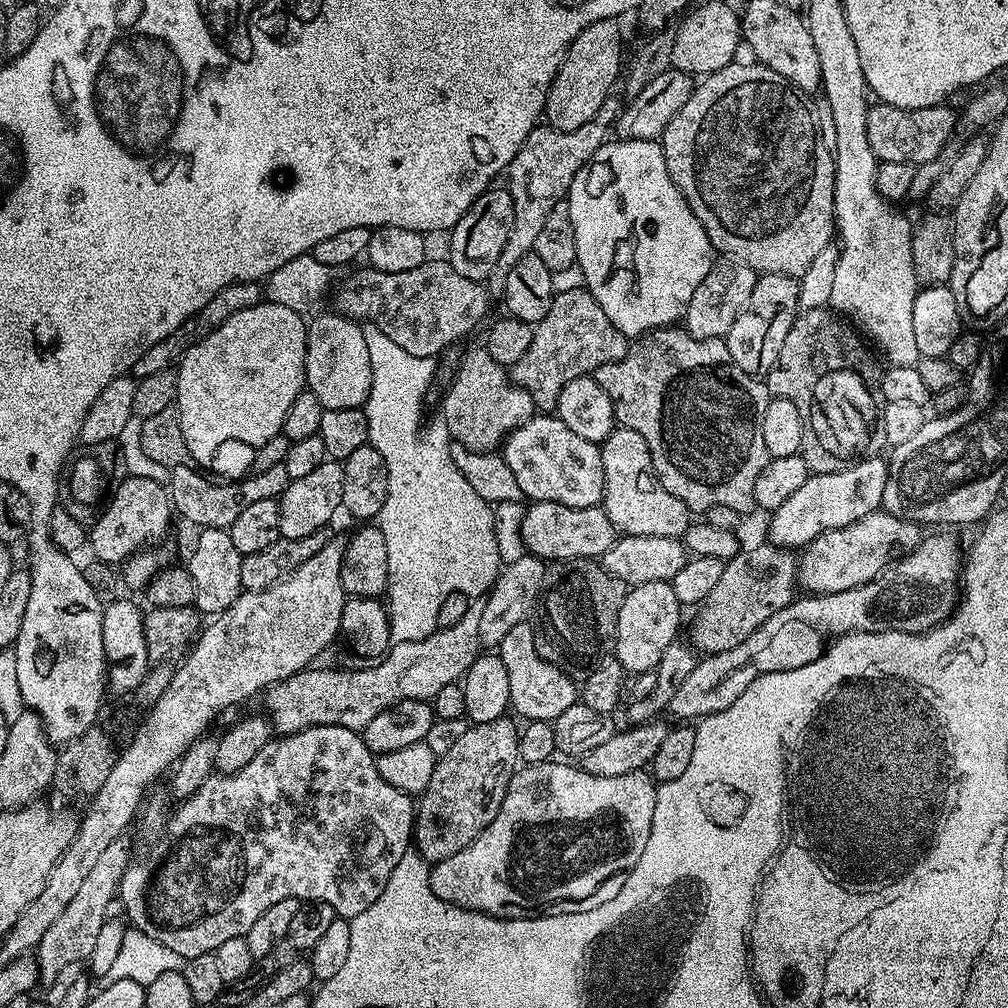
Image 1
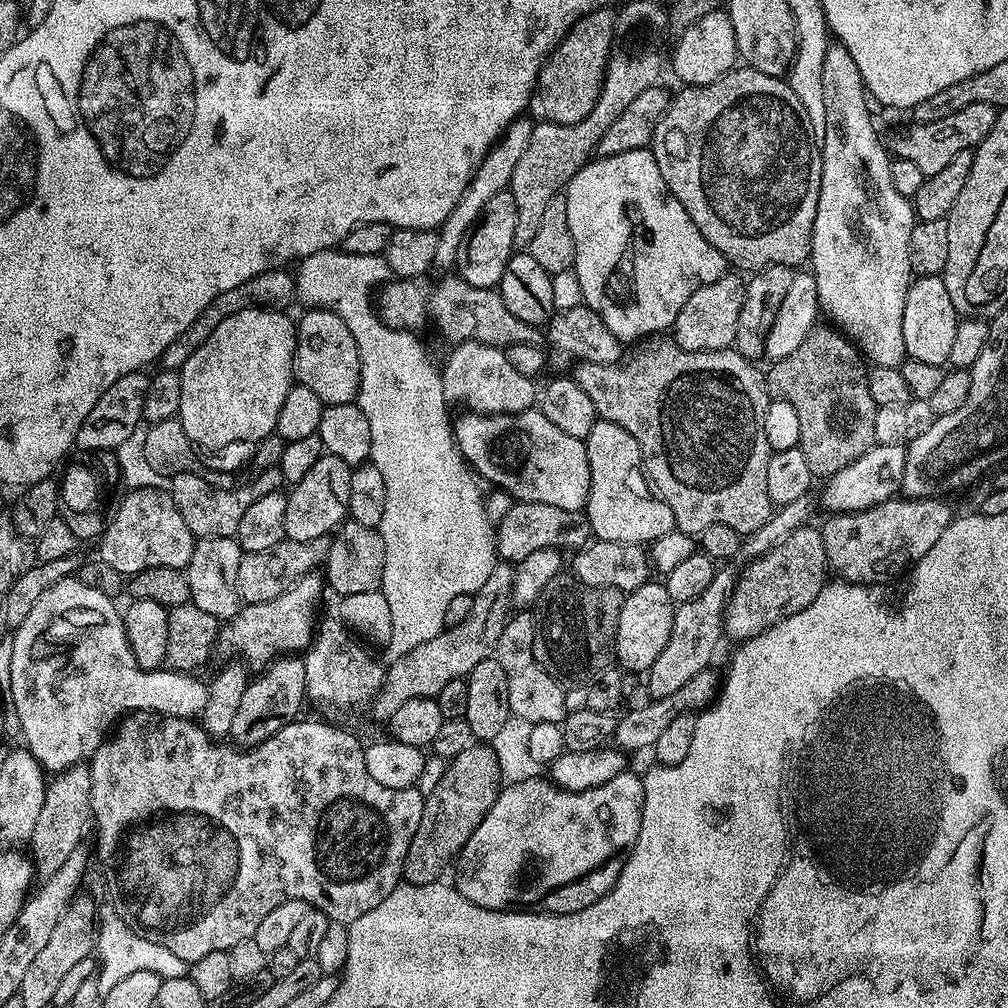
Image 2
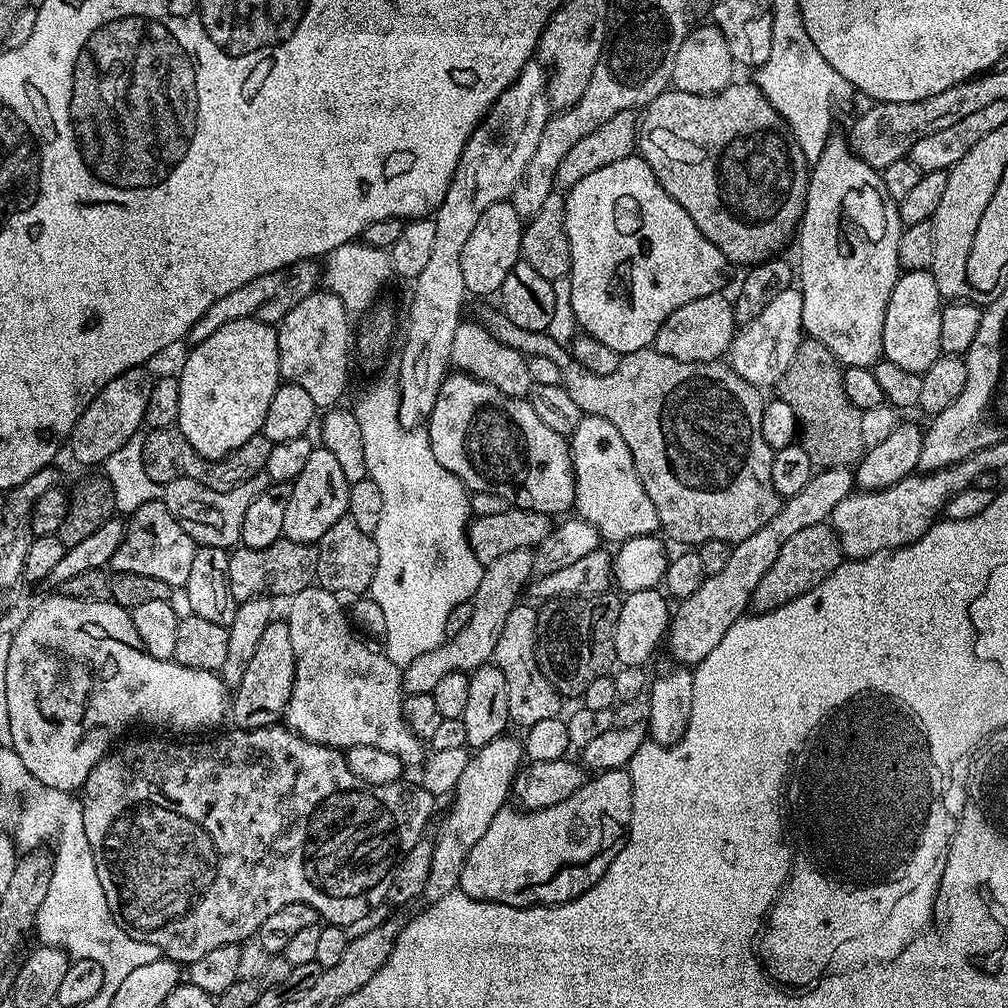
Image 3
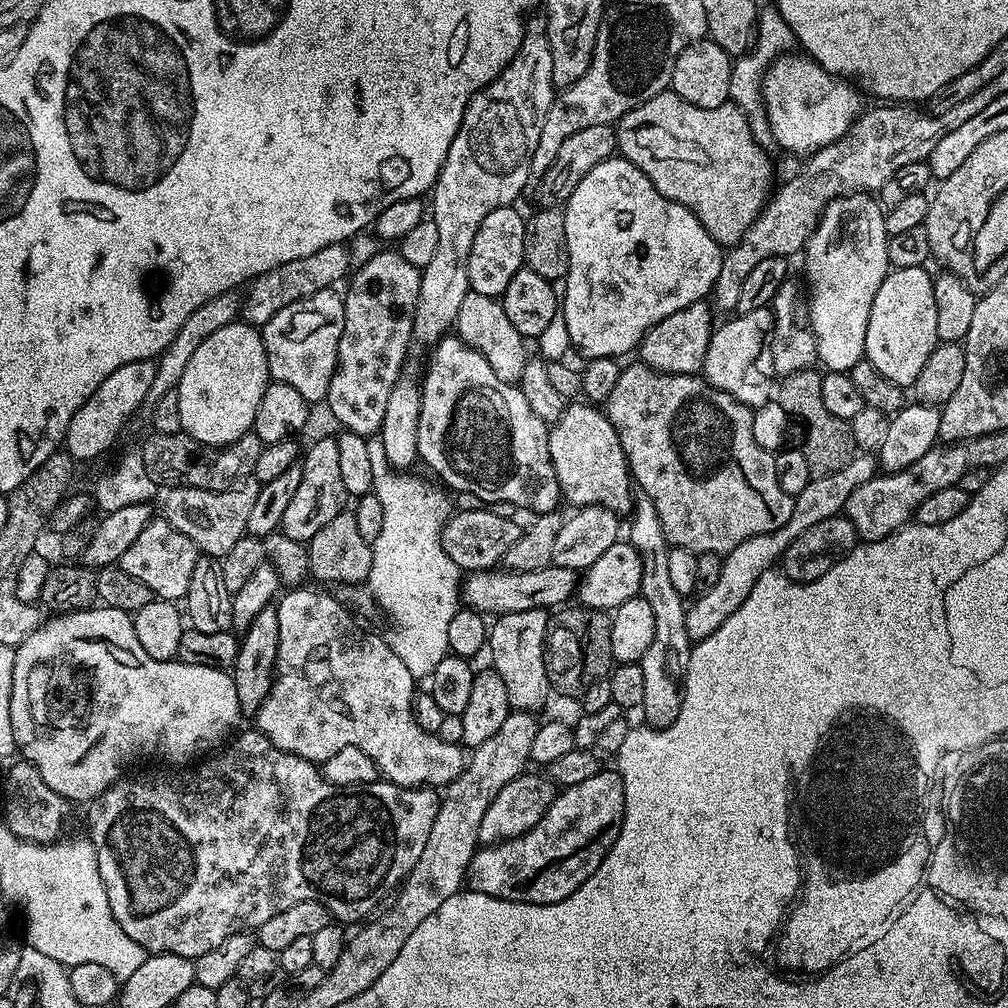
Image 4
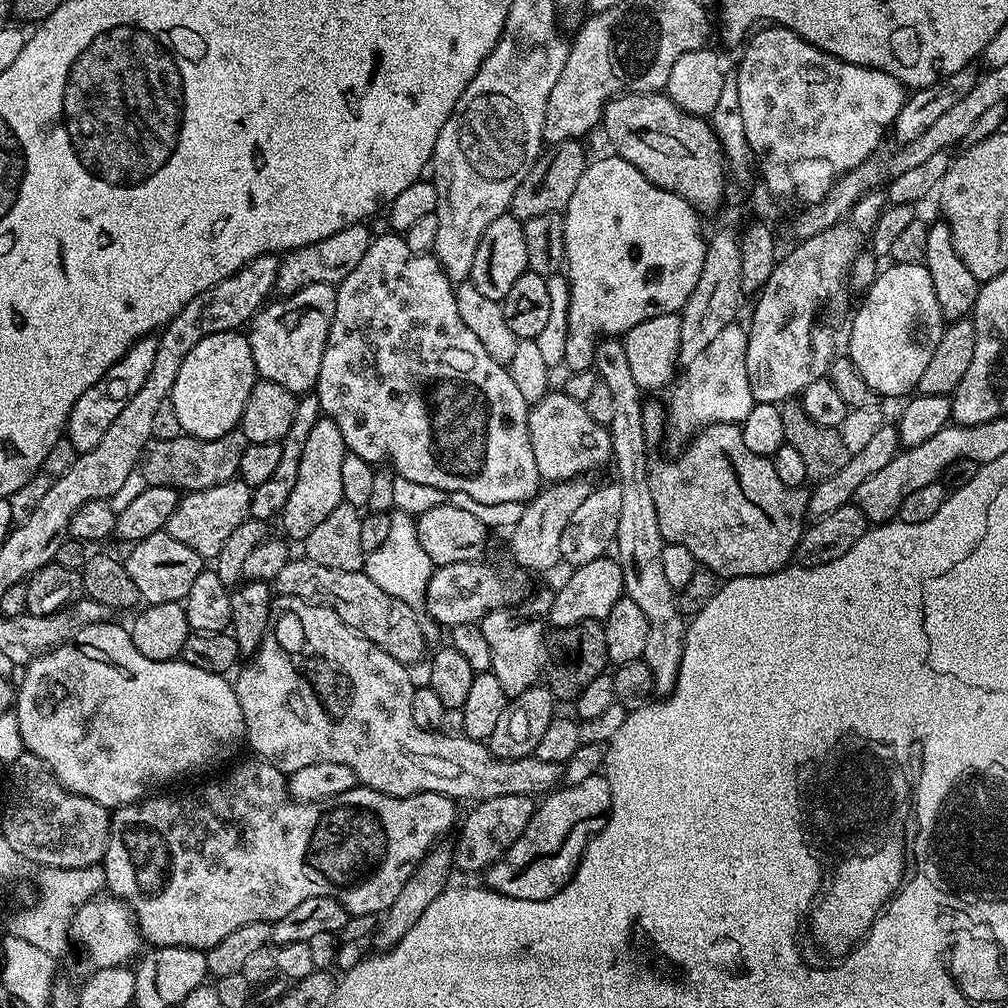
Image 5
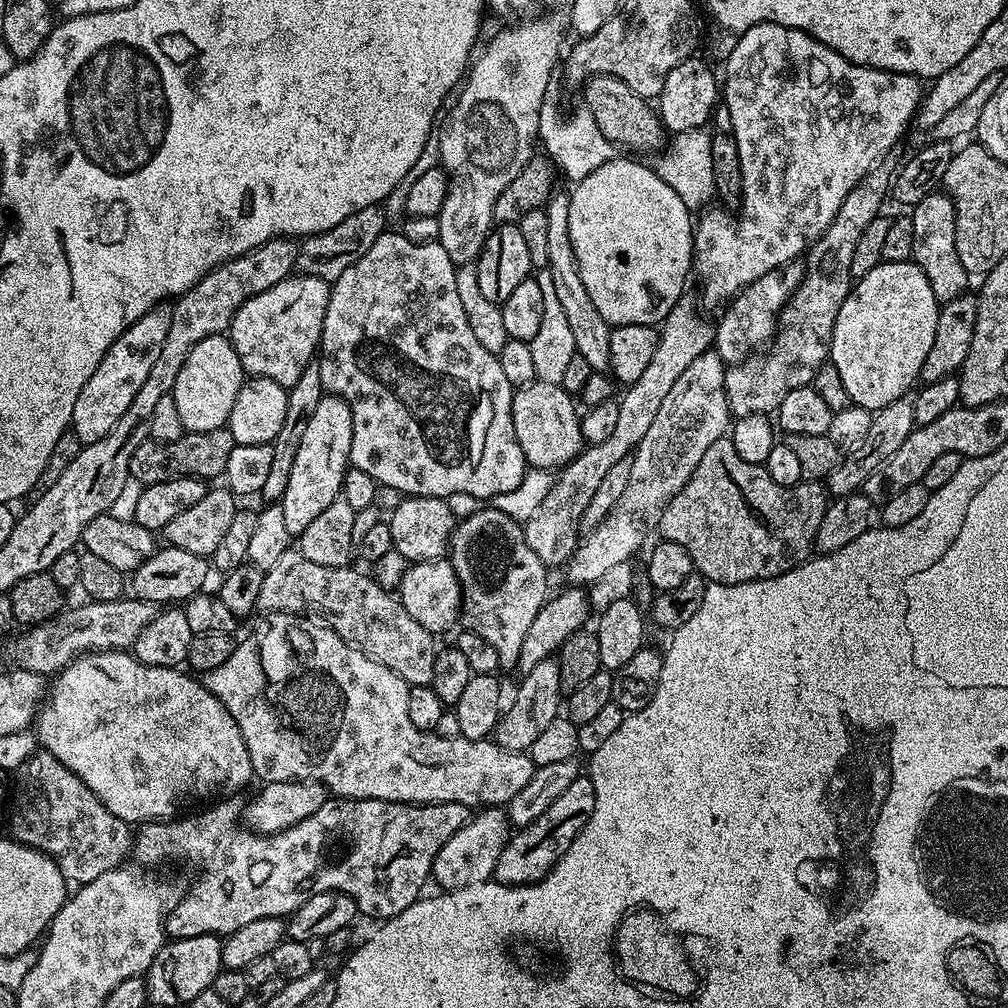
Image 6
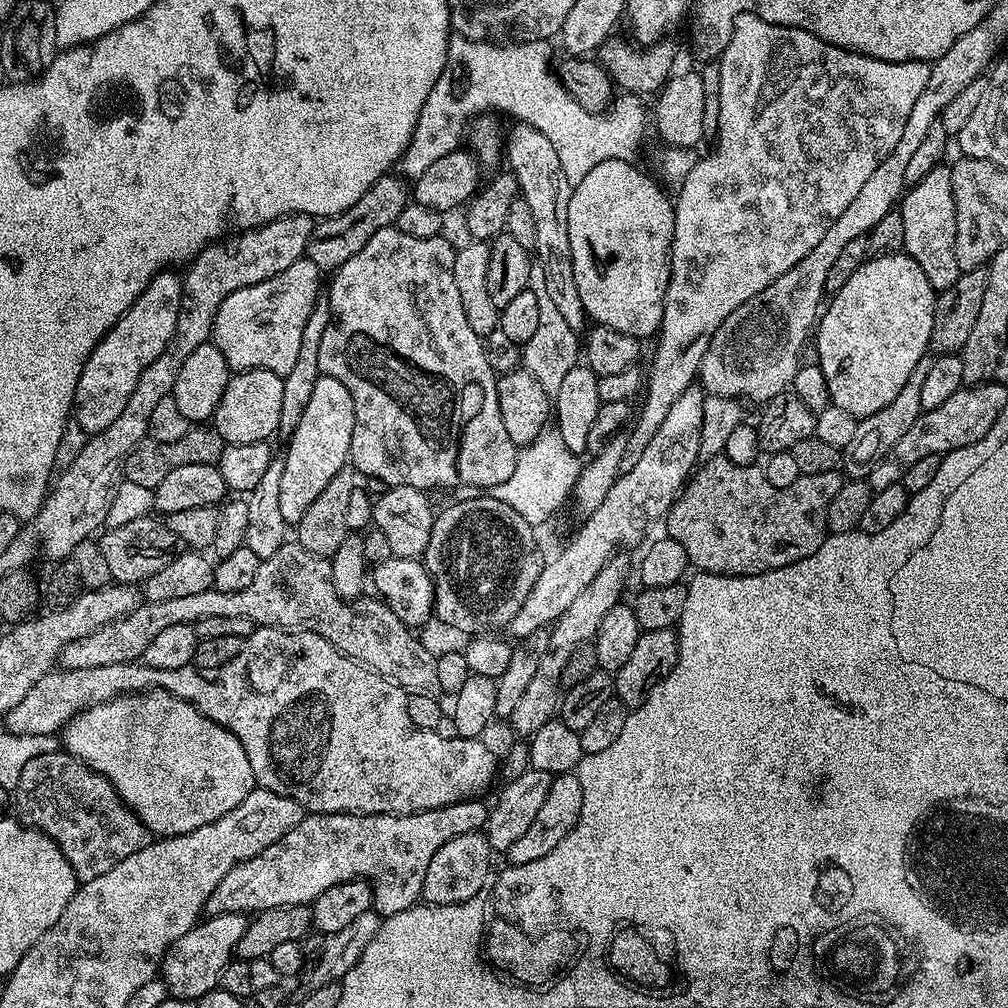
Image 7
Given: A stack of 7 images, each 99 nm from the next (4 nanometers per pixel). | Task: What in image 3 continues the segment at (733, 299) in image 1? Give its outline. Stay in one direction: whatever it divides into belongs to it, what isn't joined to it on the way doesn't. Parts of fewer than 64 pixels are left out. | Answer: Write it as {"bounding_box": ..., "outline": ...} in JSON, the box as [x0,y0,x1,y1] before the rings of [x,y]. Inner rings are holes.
{"bounding_box":[654,292,737,362],"outline":[[[715,292],[706,298],[694,298],[694,302],[686,302],[686,306],[678,306],[678,310],[662,322],[654,347],[670,358],[678,358],[678,362],[710,362],[720,360],[727,353],[737,331],[733,301]]]}

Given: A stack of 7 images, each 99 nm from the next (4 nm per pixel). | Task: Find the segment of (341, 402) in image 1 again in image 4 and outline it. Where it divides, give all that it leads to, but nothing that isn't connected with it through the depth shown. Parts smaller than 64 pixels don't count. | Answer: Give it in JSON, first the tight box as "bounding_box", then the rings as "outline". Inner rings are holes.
{"bounding_box":[262,288,344,406],"outline":[[[327,288],[326,290],[318,290],[318,294],[310,294],[310,298],[302,298],[298,302],[290,302],[290,306],[286,306],[283,310],[278,310],[278,314],[274,314],[274,318],[270,318],[270,322],[262,325],[262,335],[264,337],[264,345],[266,346],[266,362],[268,363],[269,377],[277,384],[285,384],[286,386],[294,386],[294,390],[298,390],[298,394],[302,394],[302,398],[306,398],[309,405],[316,406],[316,403],[327,401],[328,391],[330,390],[330,378],[334,378],[334,370],[338,362],[338,342],[342,338],[342,326],[344,325],[344,297],[339,291]]]}

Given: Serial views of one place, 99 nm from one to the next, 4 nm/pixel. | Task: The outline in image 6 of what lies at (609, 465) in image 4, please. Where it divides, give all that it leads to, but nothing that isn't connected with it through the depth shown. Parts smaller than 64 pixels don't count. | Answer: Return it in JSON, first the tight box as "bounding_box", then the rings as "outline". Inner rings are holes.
{"bounding_box":[512,379,585,469],"outline":[[[535,379],[530,384],[521,384],[512,393],[512,417],[514,418],[514,434],[518,438],[518,446],[522,446],[525,465],[532,468],[559,469],[576,457],[585,447],[584,435],[580,429],[581,413],[576,412],[577,401],[573,393],[567,392],[559,384]]]}

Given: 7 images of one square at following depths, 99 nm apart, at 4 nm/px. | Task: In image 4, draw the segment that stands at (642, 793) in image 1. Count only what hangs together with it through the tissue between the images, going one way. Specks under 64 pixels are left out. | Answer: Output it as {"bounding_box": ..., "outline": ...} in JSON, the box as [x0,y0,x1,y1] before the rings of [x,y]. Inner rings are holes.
{"bounding_box":[467,770,623,900],"outline":[[[614,770],[598,771],[594,778],[586,778],[586,782],[564,788],[548,807],[543,818],[529,832],[515,836],[513,840],[503,840],[500,844],[484,846],[476,851],[468,867],[467,887],[471,891],[504,900],[504,894],[508,894],[516,884],[536,874],[538,868],[546,866],[558,856],[564,856],[566,852],[572,852],[590,838],[616,840],[620,837],[623,817],[622,778]]]}

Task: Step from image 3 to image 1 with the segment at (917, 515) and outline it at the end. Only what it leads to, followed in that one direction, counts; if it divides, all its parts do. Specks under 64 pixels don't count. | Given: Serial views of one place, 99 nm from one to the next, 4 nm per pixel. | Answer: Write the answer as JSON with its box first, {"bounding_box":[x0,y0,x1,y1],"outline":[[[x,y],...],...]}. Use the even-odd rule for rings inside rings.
{"bounding_box":[798,510,922,596],"outline":[[[877,510],[858,518],[858,522],[850,522],[850,526],[842,526],[838,530],[826,530],[818,534],[805,544],[802,555],[799,557],[798,584],[805,593],[813,596],[825,596],[826,594],[838,594],[842,590],[854,590],[854,586],[862,586],[870,582],[882,570],[886,570],[893,560],[901,560],[903,556],[910,555],[919,546],[922,539],[921,525],[912,524],[902,518],[894,518],[890,513]]]}

